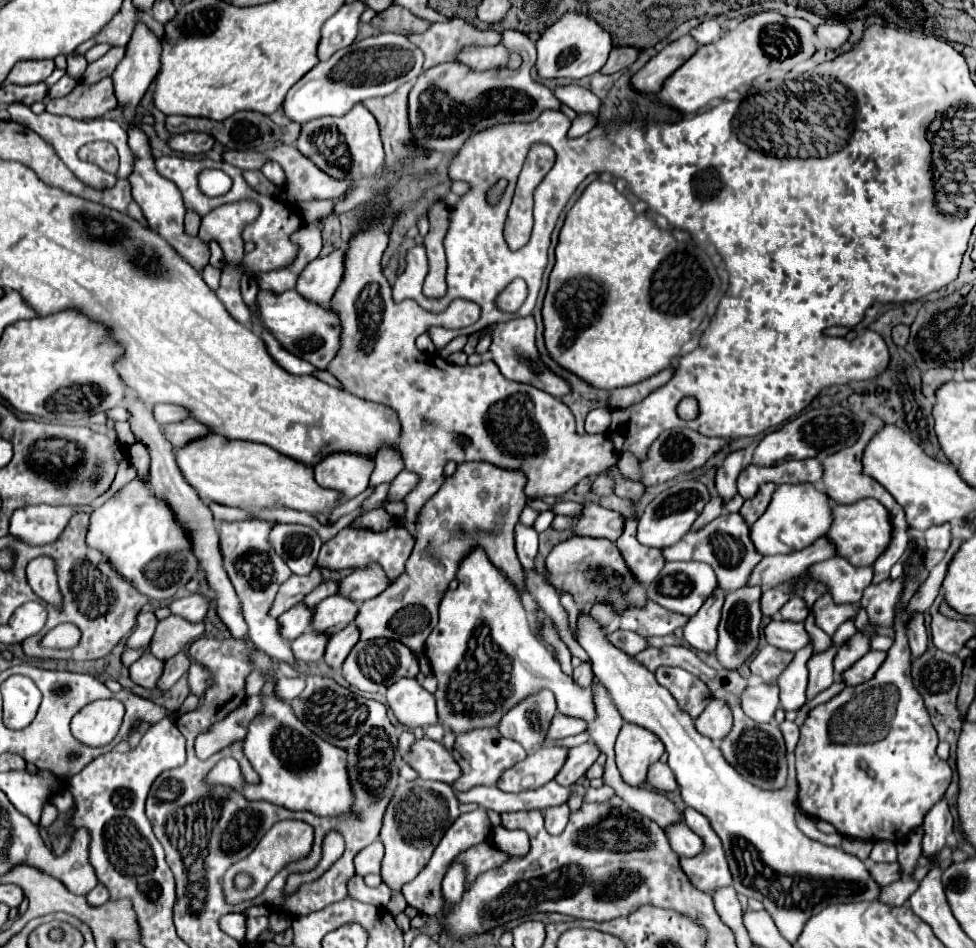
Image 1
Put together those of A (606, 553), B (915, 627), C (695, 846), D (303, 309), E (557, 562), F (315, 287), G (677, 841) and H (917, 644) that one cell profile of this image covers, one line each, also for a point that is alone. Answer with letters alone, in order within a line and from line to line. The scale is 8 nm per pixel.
A E
B H
C G
D
F

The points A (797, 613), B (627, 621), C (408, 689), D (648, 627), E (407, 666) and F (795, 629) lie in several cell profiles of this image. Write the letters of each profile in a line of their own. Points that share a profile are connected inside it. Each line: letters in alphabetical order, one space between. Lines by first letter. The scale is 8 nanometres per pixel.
A
B D
C
E
F

